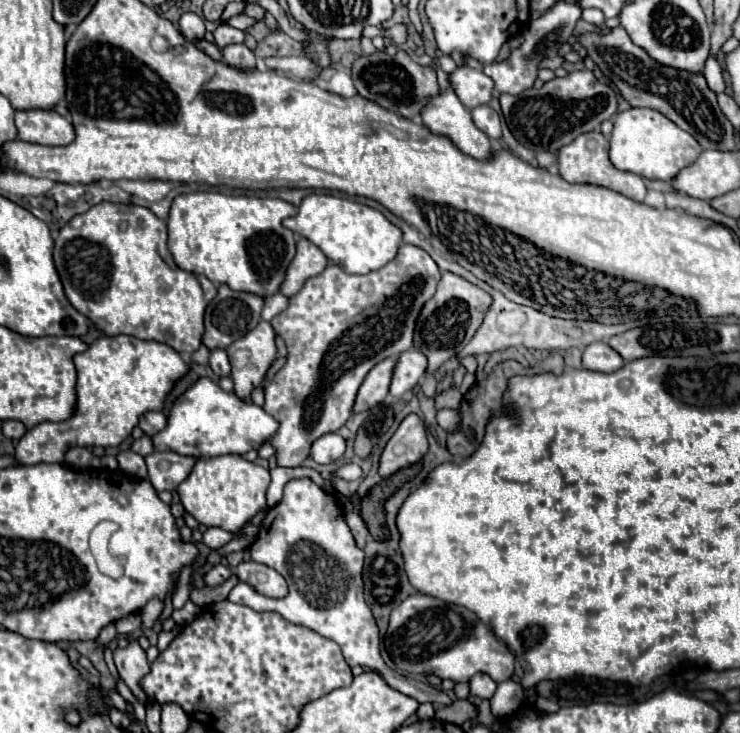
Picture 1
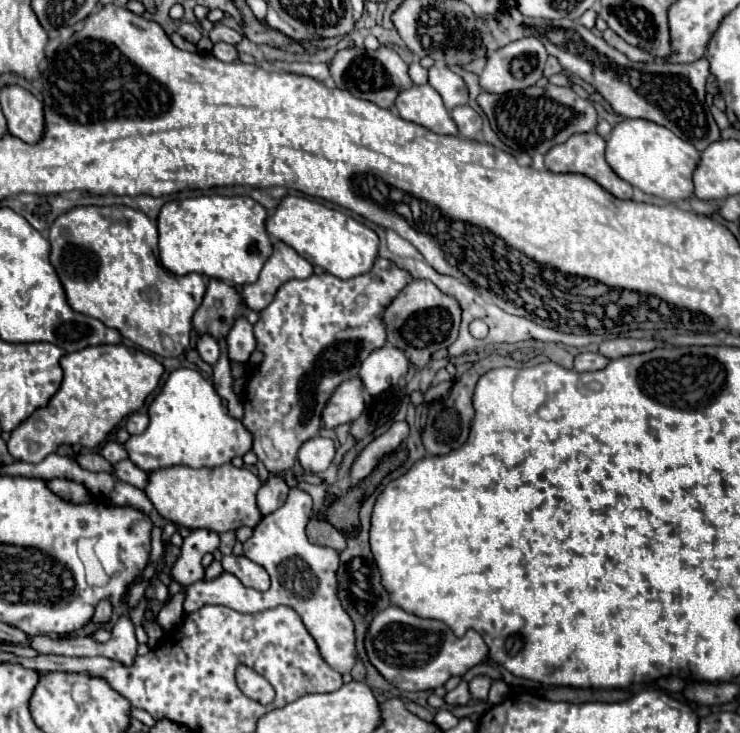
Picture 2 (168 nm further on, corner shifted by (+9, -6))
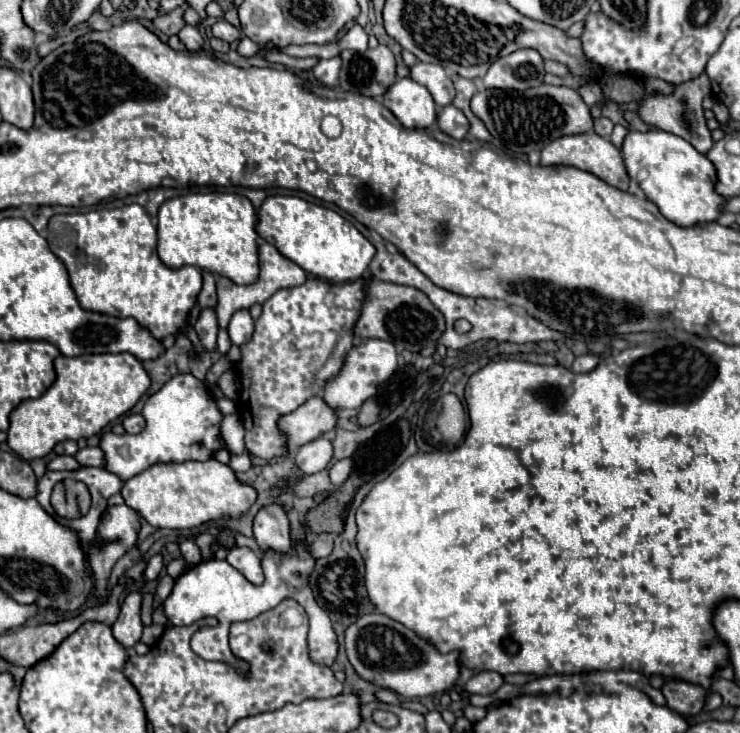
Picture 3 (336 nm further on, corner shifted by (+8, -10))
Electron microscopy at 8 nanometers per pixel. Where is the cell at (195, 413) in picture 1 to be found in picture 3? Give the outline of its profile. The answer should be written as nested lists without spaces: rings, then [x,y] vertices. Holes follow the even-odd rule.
[[[192,374],[172,376],[154,396],[146,400],[142,416],[146,418],[146,428],[140,434],[118,436],[106,432],[100,440],[100,448],[106,452],[106,470],[118,474],[122,480],[130,480],[154,464],[176,464],[188,460],[206,462],[212,460],[218,450],[228,450],[220,434],[224,416],[204,382]]]

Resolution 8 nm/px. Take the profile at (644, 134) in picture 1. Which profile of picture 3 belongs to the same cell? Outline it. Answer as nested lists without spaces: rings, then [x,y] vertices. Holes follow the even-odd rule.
[[[632,130],[626,134],[620,152],[628,176],[638,182],[646,198],[654,202],[670,222],[678,226],[694,226],[718,218],[724,198],[714,192],[714,164],[710,164],[710,160],[696,152],[686,140],[664,130]]]

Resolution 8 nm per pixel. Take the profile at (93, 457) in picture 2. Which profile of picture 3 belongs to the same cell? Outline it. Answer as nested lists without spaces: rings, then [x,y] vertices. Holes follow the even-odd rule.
[[[58,456],[48,464],[48,470],[80,470],[82,464],[74,456]]]

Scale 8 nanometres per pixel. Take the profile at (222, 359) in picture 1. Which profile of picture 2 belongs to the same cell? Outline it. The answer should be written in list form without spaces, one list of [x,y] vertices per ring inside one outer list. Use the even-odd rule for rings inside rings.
[[[199,336],[197,352],[207,364],[213,366],[219,358],[219,344],[217,344],[217,340],[213,340],[213,336]]]

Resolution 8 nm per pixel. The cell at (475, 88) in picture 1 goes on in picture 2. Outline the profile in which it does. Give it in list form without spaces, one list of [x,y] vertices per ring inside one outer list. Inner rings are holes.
[[[435,64],[427,70],[429,84],[441,94],[443,104],[447,110],[453,110],[455,106],[467,104],[467,88],[459,74],[449,70],[445,64]]]

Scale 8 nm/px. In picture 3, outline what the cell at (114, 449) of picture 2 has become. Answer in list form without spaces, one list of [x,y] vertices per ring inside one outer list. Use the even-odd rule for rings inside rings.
[[[92,446],[78,450],[76,460],[78,460],[80,464],[84,464],[84,466],[104,466],[104,464],[106,464],[104,452],[102,452],[100,448],[92,448]]]

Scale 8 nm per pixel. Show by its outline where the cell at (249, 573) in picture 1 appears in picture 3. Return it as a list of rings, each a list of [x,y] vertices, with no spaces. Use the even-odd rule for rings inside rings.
[[[232,548],[228,552],[226,560],[228,560],[230,566],[234,566],[238,572],[242,572],[248,582],[252,582],[256,586],[264,582],[264,574],[262,574],[262,568],[260,568],[260,558],[250,548]]]

